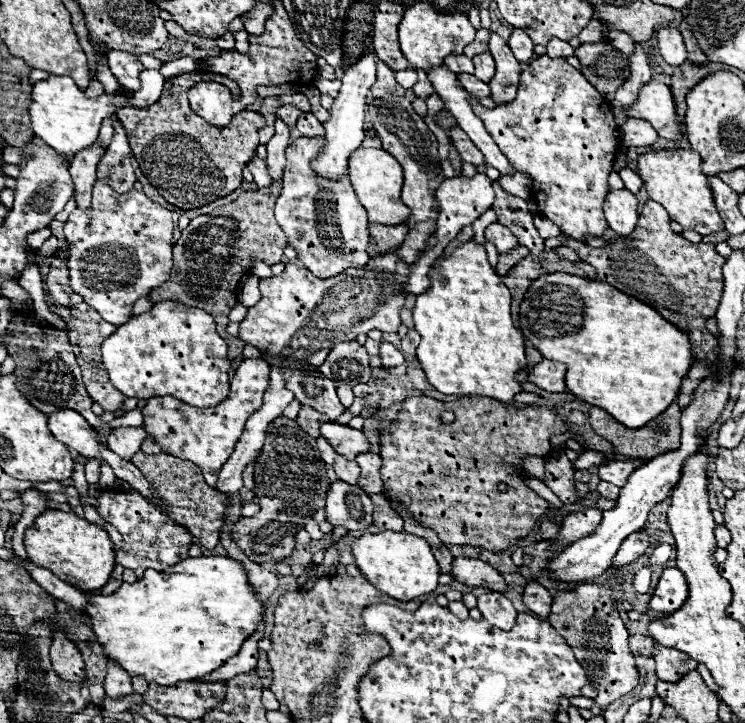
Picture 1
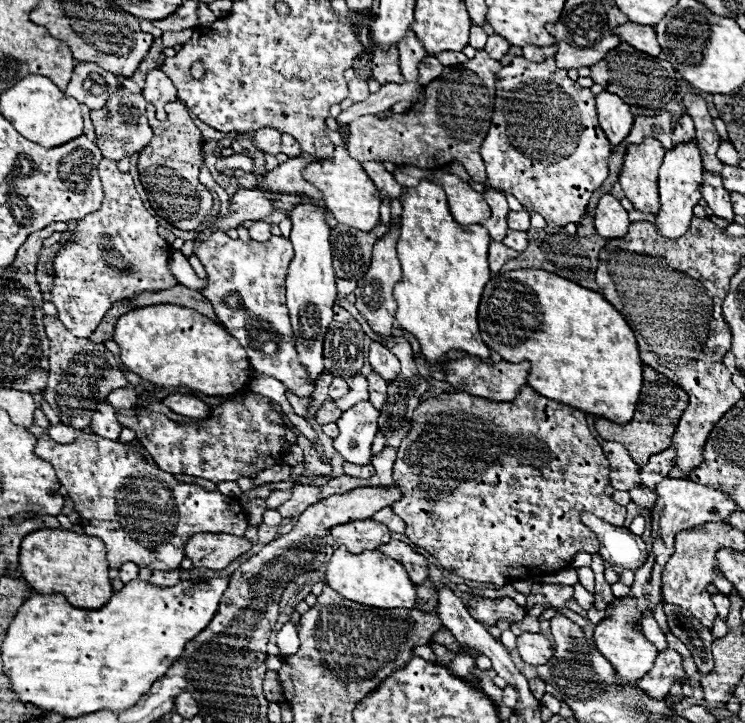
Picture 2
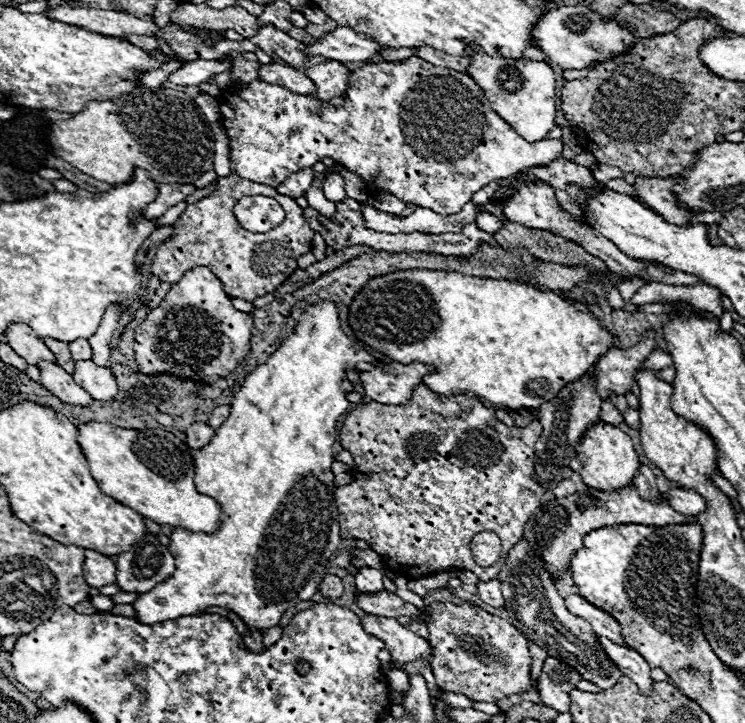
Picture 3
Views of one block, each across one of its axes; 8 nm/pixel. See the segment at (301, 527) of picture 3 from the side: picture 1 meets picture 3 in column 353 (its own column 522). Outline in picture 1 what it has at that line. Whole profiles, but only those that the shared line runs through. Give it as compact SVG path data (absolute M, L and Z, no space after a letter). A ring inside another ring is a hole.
M472 240L458 246L450 258L432 266L430 272L432 286L416 298L414 328L420 332L422 342L416 350L416 358L420 360L422 370L426 372L428 382L442 394L456 396L486 396L494 398L502 404L516 404L514 396L522 392L522 384L516 382L516 372L526 368L526 352L524 352L524 336L514 326L510 314L510 290L504 286L502 278L488 264L486 250Z

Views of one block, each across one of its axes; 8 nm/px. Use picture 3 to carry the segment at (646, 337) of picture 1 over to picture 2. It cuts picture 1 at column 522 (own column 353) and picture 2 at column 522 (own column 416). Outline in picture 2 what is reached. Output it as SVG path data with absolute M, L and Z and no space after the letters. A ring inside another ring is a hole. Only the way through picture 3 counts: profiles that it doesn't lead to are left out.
M546 270L494 274L478 306L484 344L506 362L530 362L526 384L540 396L616 424L632 420L642 388L642 360L622 314L600 294Z

